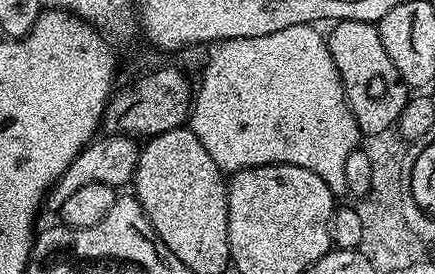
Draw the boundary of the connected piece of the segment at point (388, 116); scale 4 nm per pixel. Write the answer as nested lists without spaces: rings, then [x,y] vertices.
[[[337,21],[327,30],[328,50],[338,67],[342,79],[344,98],[358,123],[361,134],[385,132],[395,126],[402,107],[408,102],[410,90],[398,75],[386,47],[382,47],[382,35],[371,21]]]

